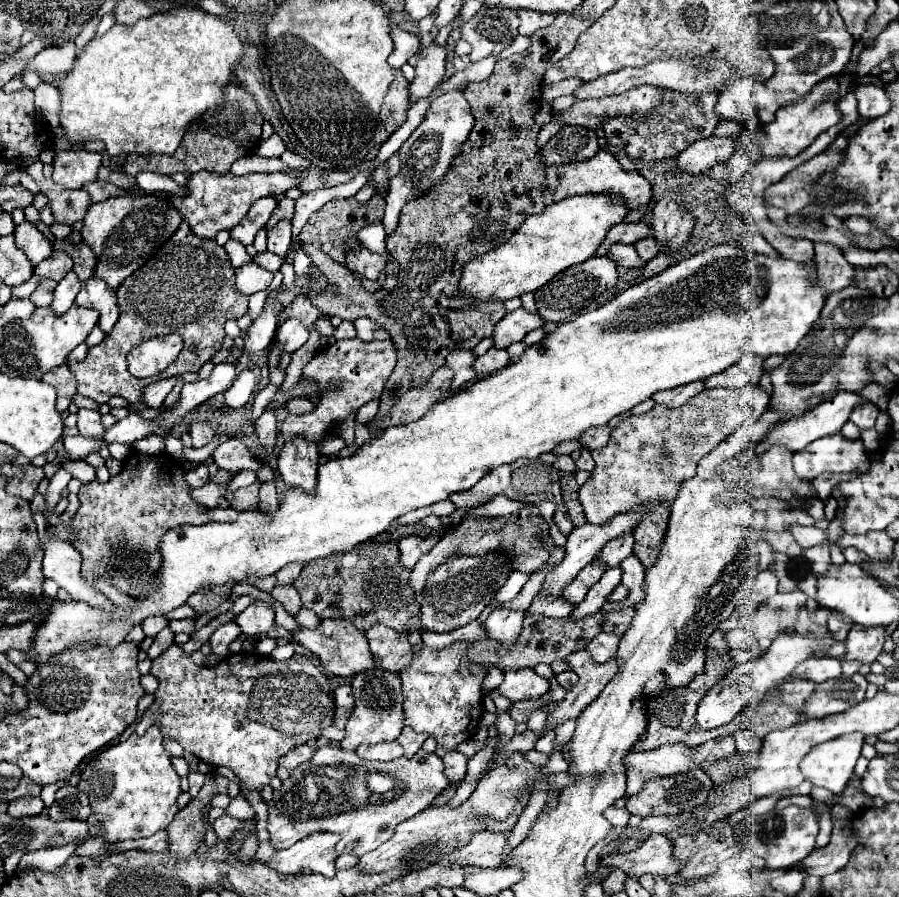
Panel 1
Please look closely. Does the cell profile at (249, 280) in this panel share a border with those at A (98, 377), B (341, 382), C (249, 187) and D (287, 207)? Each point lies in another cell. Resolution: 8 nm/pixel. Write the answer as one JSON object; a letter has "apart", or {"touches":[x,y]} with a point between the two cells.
{"A":{"touches":[235,287]},"B":"apart","C":"apart","D":"apart"}

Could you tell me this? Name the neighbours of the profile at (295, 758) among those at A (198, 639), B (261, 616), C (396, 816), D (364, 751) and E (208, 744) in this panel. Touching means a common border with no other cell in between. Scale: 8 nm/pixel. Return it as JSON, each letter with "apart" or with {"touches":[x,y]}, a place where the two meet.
{"A":"apart","B":"apart","C":{"touches":[298,766]},"D":"apart","E":{"touches":[285,754]}}

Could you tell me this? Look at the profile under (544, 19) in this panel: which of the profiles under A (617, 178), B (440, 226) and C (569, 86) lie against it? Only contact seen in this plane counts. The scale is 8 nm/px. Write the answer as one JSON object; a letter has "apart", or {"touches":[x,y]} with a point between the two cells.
{"A":"apart","B":{"touches":[545,27]},"C":"apart"}

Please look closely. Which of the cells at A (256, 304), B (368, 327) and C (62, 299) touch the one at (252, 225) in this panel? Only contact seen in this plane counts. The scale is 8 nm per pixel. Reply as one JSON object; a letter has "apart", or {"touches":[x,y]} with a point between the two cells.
{"A":"apart","B":"apart","C":"apart"}

